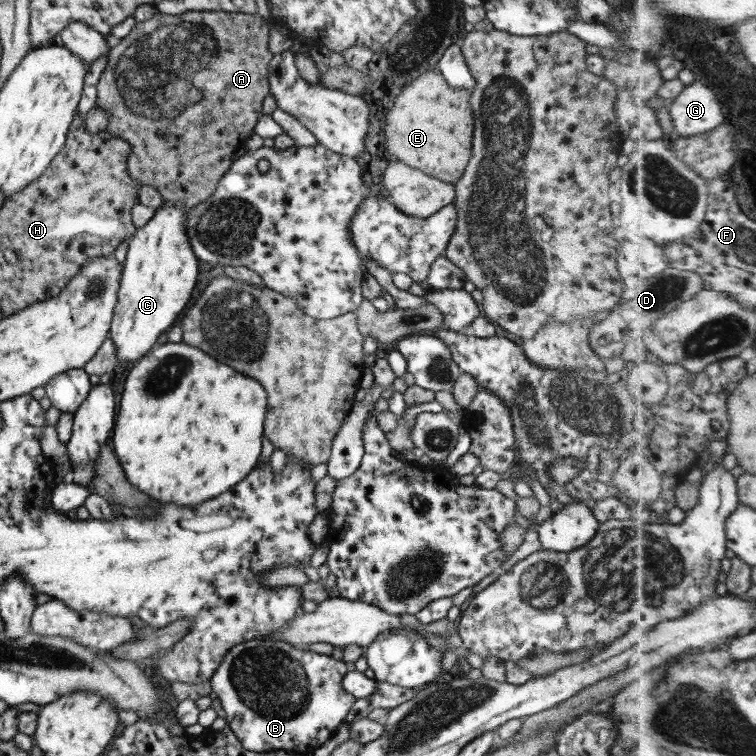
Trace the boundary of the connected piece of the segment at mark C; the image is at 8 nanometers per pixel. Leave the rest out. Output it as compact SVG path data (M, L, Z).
M163 203L129 240L108 333L118 364L135 363L152 351L153 343L187 306L199 271L184 232L187 211L180 204Z

